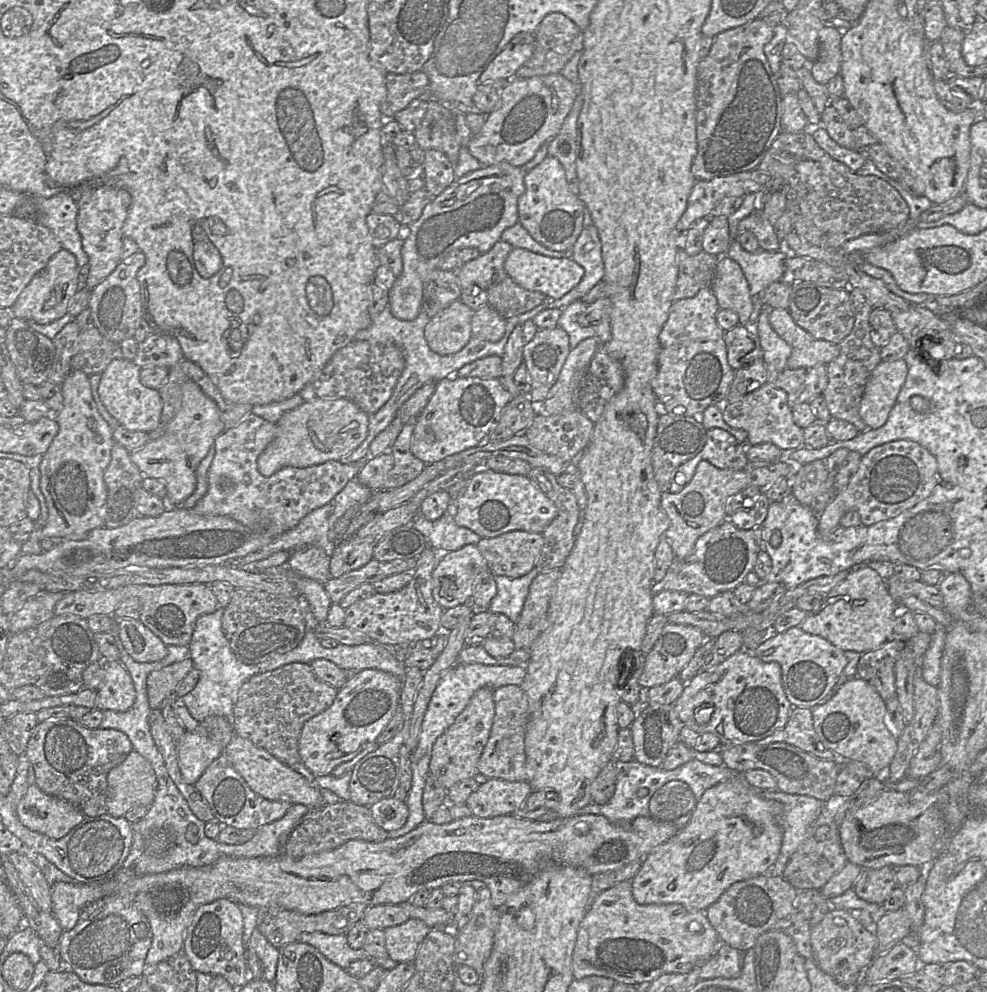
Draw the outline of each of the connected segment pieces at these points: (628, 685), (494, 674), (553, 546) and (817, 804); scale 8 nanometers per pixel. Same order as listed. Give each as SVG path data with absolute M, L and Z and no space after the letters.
M629 650L627 653L631 659L628 658L622 664L618 678L618 694L623 702L636 706L641 690L639 678L644 670L646 654L635 650Z
M457 662L441 676L425 711L418 743L411 753L412 782L407 798L405 799L405 803L408 807L408 818L401 828L388 832L389 838L403 836L425 821L422 807L422 794L426 776L429 773L429 762L433 744L455 721L456 717L466 707L473 694L483 687L496 689L508 684L520 686L525 679L526 673L527 668L525 665L485 665L479 663L463 664Z
M532 467L528 477L540 488L557 507L558 514L555 519L545 528L542 535L544 543L535 568L539 572L547 572L553 569L561 569L575 544L575 526L579 520L579 507L577 499L571 489L561 486L557 482L557 476L542 467Z
M757 790L757 792L765 799L776 800L783 805L781 850L775 863L764 873L768 876L782 876L790 857L809 835L811 827L820 816L825 801L780 790Z

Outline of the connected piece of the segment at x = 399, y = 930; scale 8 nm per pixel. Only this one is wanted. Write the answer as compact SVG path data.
M410 918L403 924L384 929L389 958L397 963L413 961L430 931L431 928L417 918Z

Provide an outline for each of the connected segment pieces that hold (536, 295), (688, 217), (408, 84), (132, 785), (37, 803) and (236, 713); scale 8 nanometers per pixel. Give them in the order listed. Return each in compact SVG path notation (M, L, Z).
M509 276L487 289L488 304L505 319L523 314L546 301L540 292L520 287Z
M754 170L717 177L711 180L696 180L688 197L687 206L677 222L676 230L685 233L702 218L710 218L715 206L725 197L745 197L763 191L771 177Z
M423 71L409 74L385 73L387 96L381 105L384 119L394 119L414 99L429 96L429 78Z
M132 750L107 777L107 813L124 817L134 807L149 808L155 798L157 777L151 763Z
M30 785L17 805L20 822L32 831L59 840L81 824L86 816L69 802Z
M289 663L254 675L238 692L232 718L234 732L292 766L301 762L298 743L304 723L329 708L338 690L320 680L308 663Z

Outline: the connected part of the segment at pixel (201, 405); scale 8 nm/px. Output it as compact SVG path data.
M186 381L181 387L182 405L174 418L163 426L163 433L156 439L150 439L143 447L130 453L132 462L139 468L144 477L162 480L167 489L165 497L166 510L172 510L186 500L195 490L197 484L196 469L203 458L207 455L209 448L214 444L218 435L225 429L216 403L206 396L201 388L193 381Z

